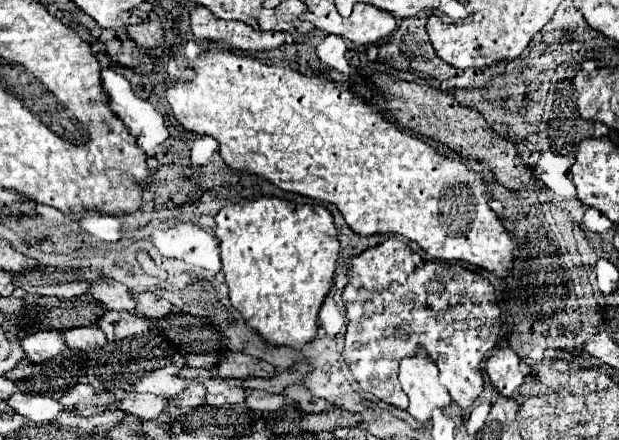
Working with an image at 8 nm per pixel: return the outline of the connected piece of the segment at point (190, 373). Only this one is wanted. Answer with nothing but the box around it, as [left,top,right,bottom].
[181,369,247,407]

